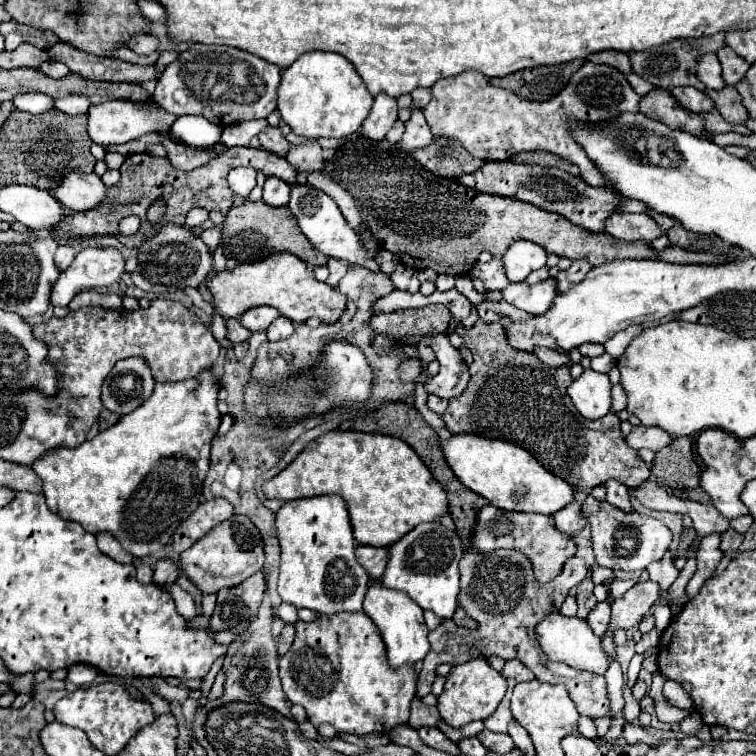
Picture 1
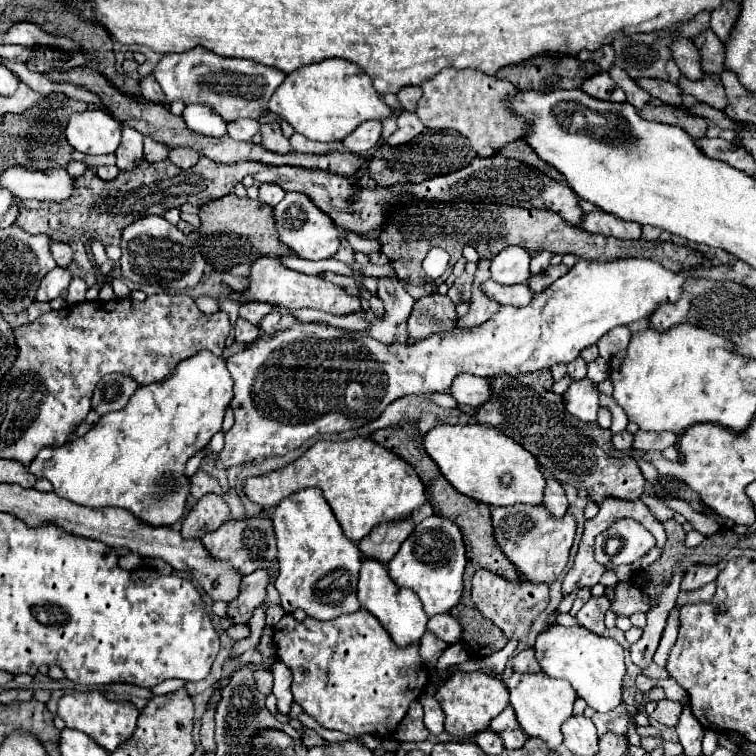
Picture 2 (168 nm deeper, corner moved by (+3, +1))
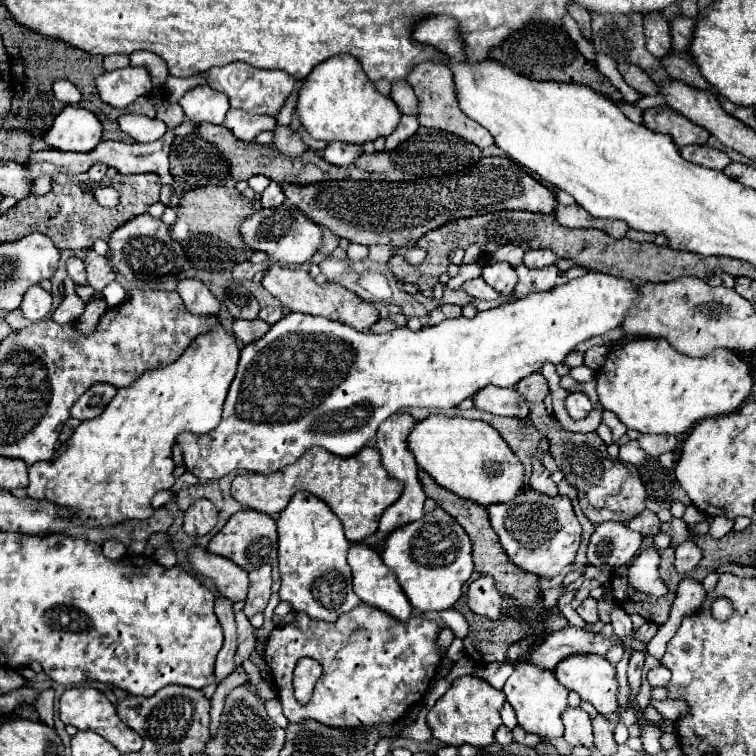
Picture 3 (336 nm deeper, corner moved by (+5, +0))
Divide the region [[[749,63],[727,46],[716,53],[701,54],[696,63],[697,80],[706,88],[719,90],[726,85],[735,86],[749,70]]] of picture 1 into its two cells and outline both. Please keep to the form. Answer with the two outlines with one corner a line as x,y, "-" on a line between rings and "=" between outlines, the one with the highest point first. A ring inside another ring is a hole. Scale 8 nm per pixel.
727,46
717,50
716,55
721,64
722,78
726,85
735,86
739,83
749,70
749,63
741,58
740,55
734,53
733,49
=
705,53
699,56
696,63
696,77
705,84
706,88
719,90
725,87
721,64
716,53

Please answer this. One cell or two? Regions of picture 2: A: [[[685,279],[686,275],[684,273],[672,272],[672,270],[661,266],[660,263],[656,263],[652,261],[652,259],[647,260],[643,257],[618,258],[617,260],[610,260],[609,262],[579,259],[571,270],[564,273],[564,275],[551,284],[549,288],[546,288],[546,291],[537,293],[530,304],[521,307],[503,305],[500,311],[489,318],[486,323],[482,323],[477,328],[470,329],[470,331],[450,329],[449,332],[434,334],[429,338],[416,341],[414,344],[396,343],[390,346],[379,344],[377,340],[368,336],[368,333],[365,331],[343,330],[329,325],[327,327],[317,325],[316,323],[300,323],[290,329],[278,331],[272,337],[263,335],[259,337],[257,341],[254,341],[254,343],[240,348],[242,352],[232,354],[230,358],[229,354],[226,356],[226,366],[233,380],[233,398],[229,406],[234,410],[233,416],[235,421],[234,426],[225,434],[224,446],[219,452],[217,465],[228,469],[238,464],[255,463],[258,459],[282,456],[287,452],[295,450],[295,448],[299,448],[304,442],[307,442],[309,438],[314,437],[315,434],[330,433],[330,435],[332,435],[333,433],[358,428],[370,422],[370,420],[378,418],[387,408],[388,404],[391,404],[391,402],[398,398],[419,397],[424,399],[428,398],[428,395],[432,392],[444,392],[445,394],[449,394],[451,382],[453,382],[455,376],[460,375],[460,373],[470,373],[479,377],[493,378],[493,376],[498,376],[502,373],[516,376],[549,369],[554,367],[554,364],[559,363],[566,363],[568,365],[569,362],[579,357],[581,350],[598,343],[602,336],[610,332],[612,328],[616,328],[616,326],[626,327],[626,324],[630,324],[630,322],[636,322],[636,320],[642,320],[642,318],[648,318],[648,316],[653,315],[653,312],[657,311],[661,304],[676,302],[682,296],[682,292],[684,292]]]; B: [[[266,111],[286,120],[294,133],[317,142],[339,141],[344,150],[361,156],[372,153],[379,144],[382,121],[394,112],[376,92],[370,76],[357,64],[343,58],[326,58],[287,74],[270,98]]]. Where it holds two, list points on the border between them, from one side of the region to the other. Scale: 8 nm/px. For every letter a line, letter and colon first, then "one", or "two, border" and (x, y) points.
A: one
B: two, border (381, 121), (377, 118), (366, 119), (339, 141)

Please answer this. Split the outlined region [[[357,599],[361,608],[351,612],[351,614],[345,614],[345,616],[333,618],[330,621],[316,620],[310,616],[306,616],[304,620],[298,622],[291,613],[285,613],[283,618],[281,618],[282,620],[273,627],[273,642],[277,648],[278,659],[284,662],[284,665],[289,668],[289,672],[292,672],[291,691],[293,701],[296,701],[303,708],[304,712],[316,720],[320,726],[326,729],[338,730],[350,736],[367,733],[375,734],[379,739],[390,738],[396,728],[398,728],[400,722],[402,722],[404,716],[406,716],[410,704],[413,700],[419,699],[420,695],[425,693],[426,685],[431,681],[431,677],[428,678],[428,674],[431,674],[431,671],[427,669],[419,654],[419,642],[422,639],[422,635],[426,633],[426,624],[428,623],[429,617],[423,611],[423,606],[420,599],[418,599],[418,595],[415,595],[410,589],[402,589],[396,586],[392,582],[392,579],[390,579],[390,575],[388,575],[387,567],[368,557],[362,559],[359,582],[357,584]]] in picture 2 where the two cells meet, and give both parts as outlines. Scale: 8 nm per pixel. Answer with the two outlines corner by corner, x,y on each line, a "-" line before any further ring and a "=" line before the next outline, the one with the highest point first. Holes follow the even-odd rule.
368,557
362,559
357,584
357,599
360,606
370,612
370,615
374,615
383,626
383,631
387,632
395,647
407,648
419,645
422,635
426,633
429,617
423,611
418,595
410,589
396,586
390,579
385,565
=
362,607
330,621
306,616
298,622
291,613
285,613
281,619
273,627
273,642
278,659
292,672
293,701
326,729
338,730
350,736
367,733
375,734
379,739
390,738
406,716
410,704
425,693
426,685
431,681
431,677
428,678
431,671
420,657
419,645
395,647
375,616

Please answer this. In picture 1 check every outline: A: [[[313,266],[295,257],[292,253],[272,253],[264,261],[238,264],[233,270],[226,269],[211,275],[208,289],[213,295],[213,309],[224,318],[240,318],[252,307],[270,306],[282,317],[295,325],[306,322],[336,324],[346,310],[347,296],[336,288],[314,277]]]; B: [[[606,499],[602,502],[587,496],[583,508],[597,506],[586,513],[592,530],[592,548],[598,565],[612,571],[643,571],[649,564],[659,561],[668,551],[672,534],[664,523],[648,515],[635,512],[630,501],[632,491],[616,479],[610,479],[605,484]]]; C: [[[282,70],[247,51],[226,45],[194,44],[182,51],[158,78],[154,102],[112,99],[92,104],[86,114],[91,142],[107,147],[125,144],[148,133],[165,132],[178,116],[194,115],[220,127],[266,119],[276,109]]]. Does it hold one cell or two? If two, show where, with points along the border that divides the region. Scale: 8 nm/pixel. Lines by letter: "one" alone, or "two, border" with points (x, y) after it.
A: one
B: two, border (604, 500), (625, 512), (634, 512)
C: two, border (153, 102), (156, 102), (168, 112), (177, 116)

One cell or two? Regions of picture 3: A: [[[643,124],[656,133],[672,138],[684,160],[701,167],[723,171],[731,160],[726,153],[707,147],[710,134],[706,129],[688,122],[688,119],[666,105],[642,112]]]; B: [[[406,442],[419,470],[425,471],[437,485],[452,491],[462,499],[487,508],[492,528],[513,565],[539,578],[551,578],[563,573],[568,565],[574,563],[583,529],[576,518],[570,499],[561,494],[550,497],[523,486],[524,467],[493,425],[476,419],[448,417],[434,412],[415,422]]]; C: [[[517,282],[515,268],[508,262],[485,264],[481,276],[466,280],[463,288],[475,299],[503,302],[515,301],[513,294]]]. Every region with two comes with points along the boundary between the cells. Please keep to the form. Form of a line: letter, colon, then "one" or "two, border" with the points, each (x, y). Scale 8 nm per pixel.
A: two, border (705, 145), (687, 144), (678, 148)
B: two, border (523, 486), (509, 500), (493, 502), (486, 507)
C: two, border (481, 275), (481, 278), (501, 295), (511, 295)

